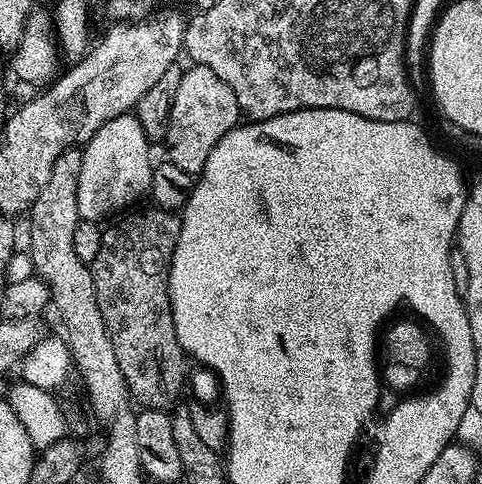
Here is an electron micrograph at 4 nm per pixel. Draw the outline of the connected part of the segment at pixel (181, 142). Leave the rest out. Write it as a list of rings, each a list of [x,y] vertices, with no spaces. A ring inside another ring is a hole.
[[[203,64],[187,67],[180,78],[180,86],[176,86],[176,98],[172,98],[168,118],[164,147],[170,155],[167,156],[169,163],[191,174],[201,172],[204,162],[208,162],[208,154],[212,154],[212,146],[216,146],[216,142],[220,142],[228,130],[237,128],[239,123],[240,109],[232,86]]]

